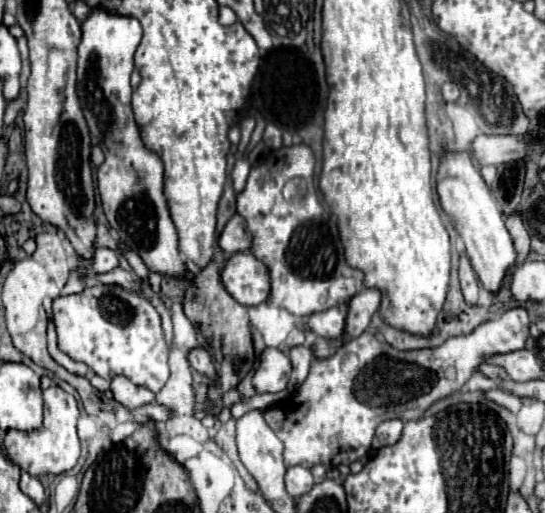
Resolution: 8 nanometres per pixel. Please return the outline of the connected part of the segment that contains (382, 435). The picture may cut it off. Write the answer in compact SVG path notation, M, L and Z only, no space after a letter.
M399 419L383 421L383 423L377 427L377 431L375 431L373 449L379 449L379 447L385 447L385 445L397 443L399 437L401 437L401 431L403 431L403 421L399 421Z

